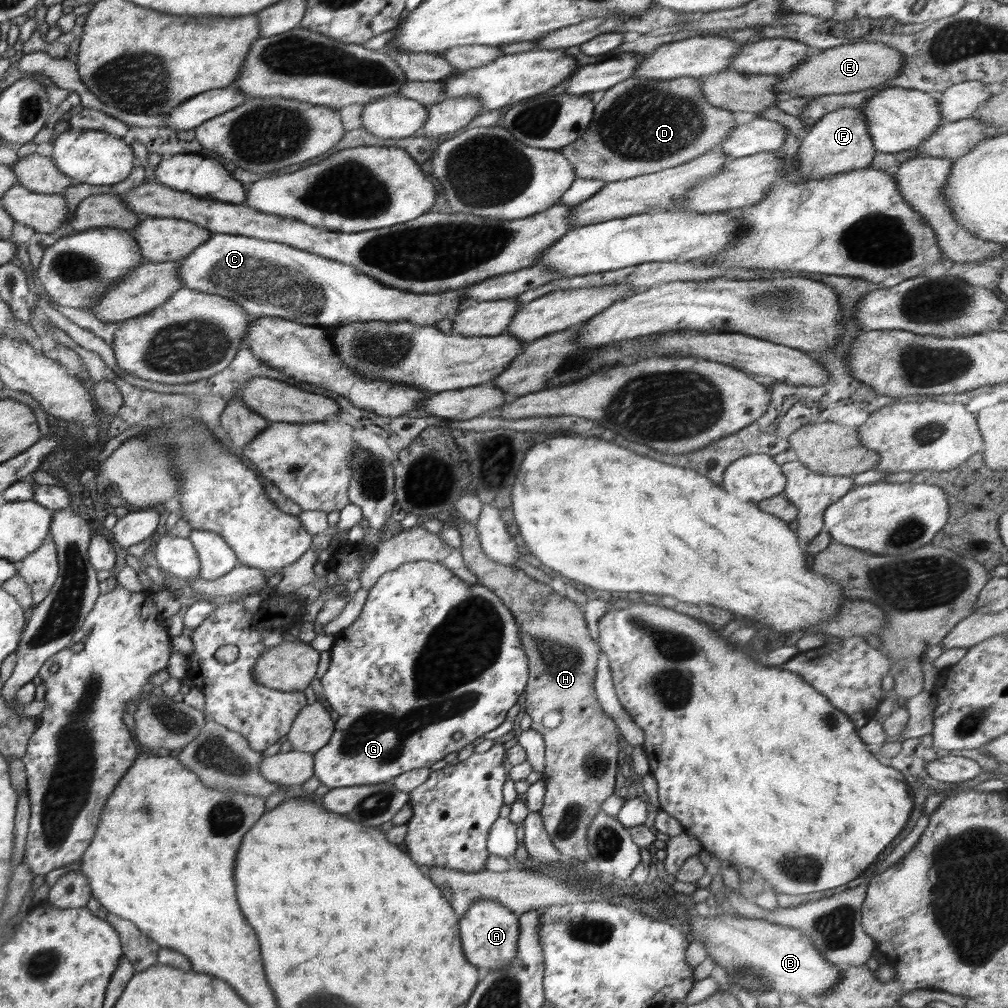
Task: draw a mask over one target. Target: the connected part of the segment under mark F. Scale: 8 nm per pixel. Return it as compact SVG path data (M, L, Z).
M841 105L833 112L823 115L806 133L801 139L793 166L786 166L782 173L783 182L798 184L810 180L822 180L836 174L870 167L875 152L874 144L870 140L864 114L860 108L845 108Z

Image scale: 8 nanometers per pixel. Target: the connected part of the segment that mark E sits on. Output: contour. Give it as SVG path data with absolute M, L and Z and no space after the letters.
M871 42L846 43L829 49L812 51L796 70L790 70L785 74L778 75L780 78L777 84L774 84L776 90L782 97L818 97L825 94L844 94L850 92L858 92L870 87L879 87L885 85L886 82L896 78L899 70L902 69L904 58L898 50L890 48L885 44Z

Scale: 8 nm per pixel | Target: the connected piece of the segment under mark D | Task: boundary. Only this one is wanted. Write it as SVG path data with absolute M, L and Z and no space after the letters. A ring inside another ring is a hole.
M680 77L670 81L630 78L605 90L604 96L594 106L586 132L560 151L572 164L576 179L592 178L609 183L690 162L697 156L718 148L736 125L732 110L712 106L706 96L702 96L698 78Z

